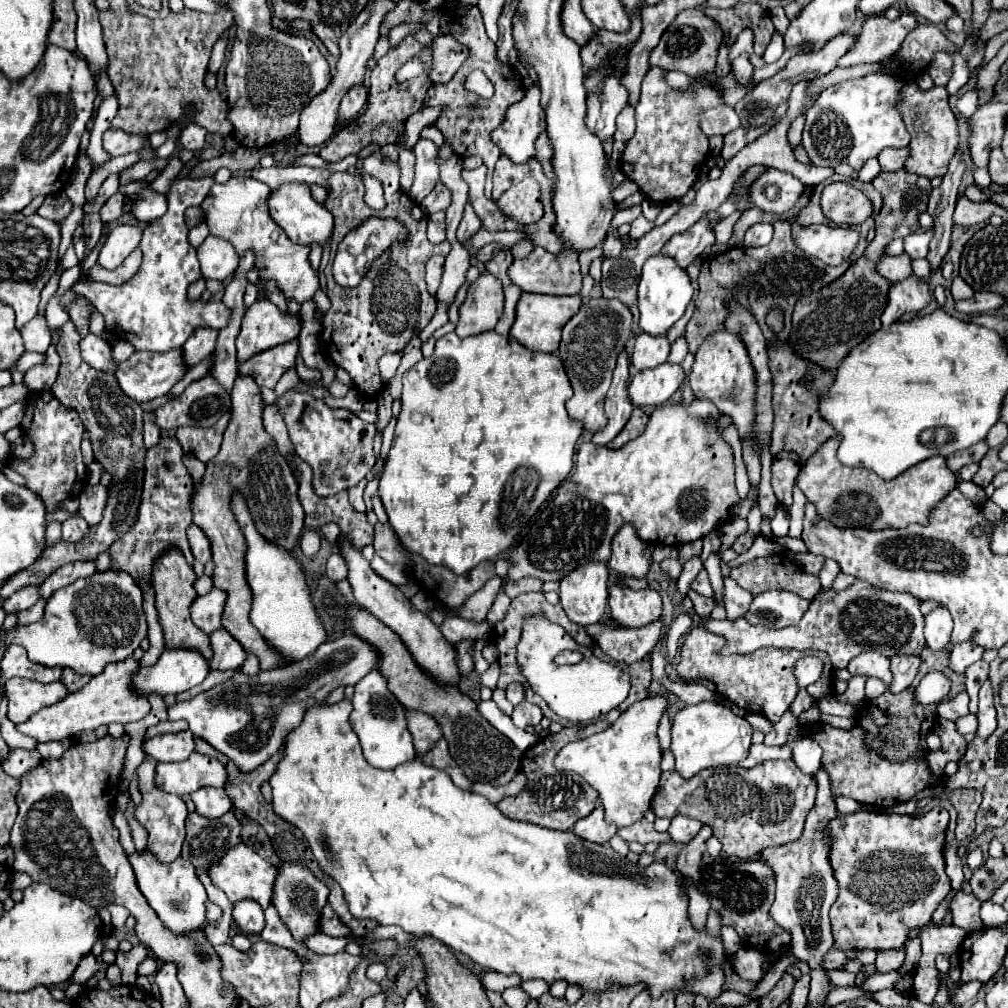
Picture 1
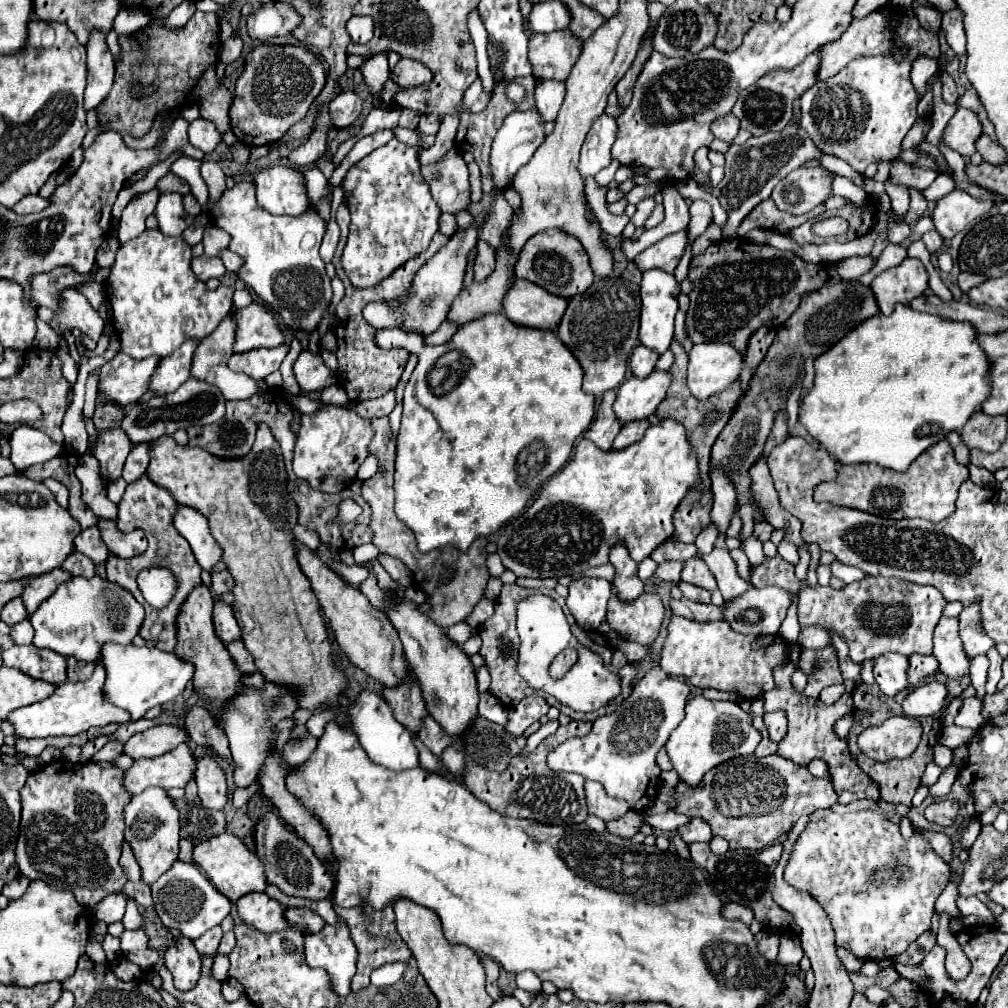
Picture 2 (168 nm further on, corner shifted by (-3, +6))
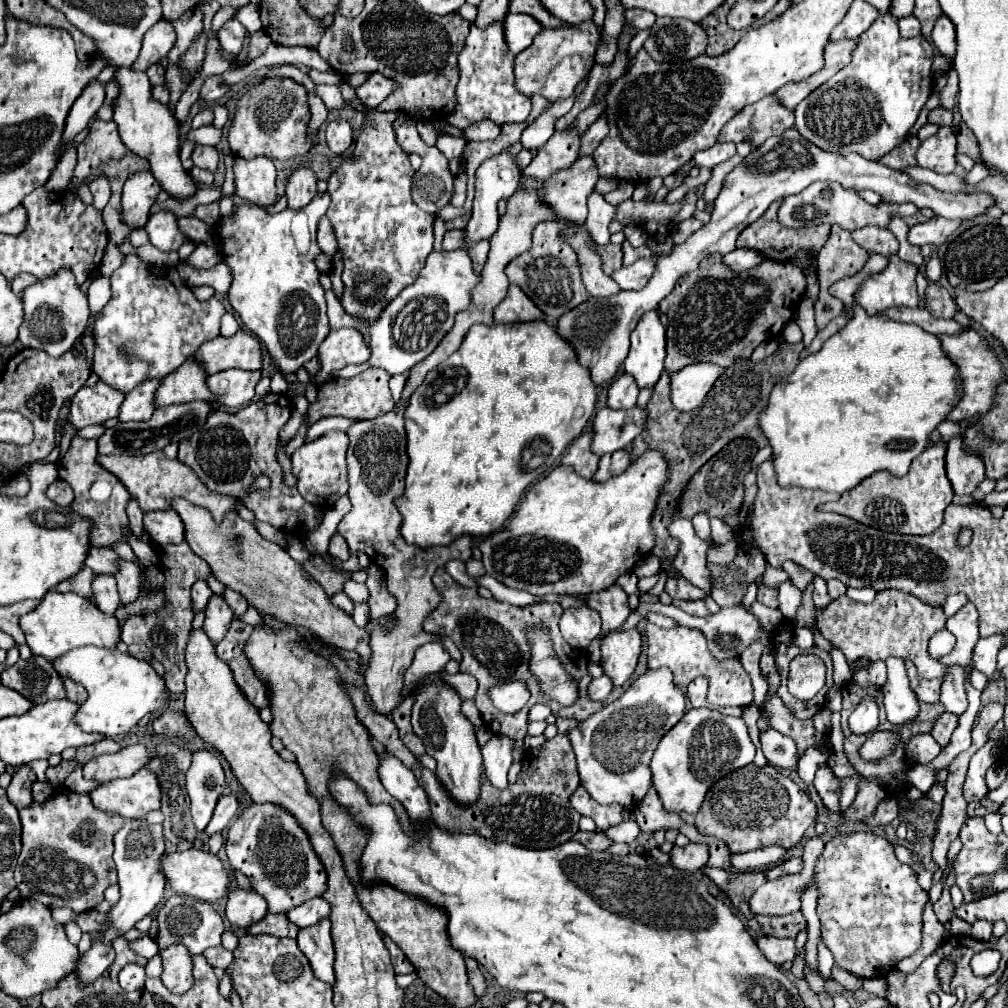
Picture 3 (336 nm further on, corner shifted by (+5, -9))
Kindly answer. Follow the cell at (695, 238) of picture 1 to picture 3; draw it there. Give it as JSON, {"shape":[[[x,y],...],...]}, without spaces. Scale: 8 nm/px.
{"shape":[[[640,258],[630,266],[622,266],[612,274],[622,290],[640,290],[646,286],[648,278],[654,272],[654,258]]]}

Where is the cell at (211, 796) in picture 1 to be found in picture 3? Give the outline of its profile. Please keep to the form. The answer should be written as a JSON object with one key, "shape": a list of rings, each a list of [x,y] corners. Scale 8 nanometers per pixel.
{"shape":[[[210,750],[194,752],[192,766],[186,772],[186,790],[190,796],[190,814],[198,832],[202,832],[214,812],[218,798],[224,792],[224,770]]]}

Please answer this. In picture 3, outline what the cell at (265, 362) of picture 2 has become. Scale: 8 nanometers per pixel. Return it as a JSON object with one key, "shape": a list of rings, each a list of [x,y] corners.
{"shape":[[[224,370],[206,378],[216,404],[222,408],[242,408],[254,396],[254,386],[260,380],[260,370]]]}

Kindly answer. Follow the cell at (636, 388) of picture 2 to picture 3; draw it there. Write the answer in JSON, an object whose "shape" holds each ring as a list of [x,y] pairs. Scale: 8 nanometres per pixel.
{"shape":[[[634,406],[630,410],[602,408],[592,420],[592,452],[596,456],[612,454],[626,448],[646,428],[646,410]]]}

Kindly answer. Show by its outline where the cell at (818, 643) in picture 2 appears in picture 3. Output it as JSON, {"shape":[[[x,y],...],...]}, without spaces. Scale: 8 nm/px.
{"shape":[[[808,626],[796,628],[796,630],[794,630],[794,642],[796,642],[796,646],[800,646],[802,650],[812,648],[812,646],[814,646],[814,632],[812,632],[812,628],[808,628]]]}

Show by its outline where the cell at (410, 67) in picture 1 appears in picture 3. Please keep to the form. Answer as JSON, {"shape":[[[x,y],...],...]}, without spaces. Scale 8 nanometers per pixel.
{"shape":[[[370,74],[368,80],[356,88],[356,96],[364,106],[376,108],[394,88],[396,88],[396,82],[384,78],[382,74]]]}

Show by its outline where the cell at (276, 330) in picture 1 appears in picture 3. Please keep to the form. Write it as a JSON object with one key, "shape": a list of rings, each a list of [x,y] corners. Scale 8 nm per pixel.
{"shape":[[[242,330],[232,338],[218,336],[208,344],[202,344],[194,356],[206,370],[206,374],[216,374],[230,368],[242,370],[260,370],[262,368],[262,352],[260,342]]]}

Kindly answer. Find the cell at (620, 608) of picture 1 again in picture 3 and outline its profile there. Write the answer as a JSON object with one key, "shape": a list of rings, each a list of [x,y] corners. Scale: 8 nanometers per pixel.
{"shape":[[[636,628],[626,632],[610,632],[602,640],[600,666],[614,686],[622,686],[632,676],[640,650],[642,638]]]}

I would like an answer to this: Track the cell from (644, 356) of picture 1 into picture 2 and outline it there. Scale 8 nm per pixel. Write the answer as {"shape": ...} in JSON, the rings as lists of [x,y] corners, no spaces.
{"shape":[[[644,345],[634,347],[632,355],[630,355],[630,369],[636,377],[648,377],[658,361],[658,353],[652,353],[650,349],[644,349]]]}

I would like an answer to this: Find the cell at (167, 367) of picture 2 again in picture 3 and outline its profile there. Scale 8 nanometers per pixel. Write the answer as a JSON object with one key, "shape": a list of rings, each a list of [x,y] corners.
{"shape":[[[146,380],[140,384],[140,388],[134,388],[126,394],[124,402],[120,404],[118,422],[130,422],[130,420],[150,420],[154,412],[154,392],[158,388],[160,380]]]}

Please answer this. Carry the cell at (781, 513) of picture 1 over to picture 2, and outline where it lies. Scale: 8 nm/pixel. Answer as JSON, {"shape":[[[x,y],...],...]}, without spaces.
{"shape":[[[782,539],[782,543],[778,545],[778,553],[786,559],[786,561],[790,561],[790,563],[798,563],[798,551],[796,551],[796,547],[788,541],[788,539]]]}

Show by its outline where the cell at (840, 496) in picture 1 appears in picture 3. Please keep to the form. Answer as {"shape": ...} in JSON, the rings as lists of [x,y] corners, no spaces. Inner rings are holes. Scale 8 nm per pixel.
{"shape":[[[944,440],[930,444],[920,456],[916,456],[916,460],[912,460],[912,468],[904,478],[892,476],[890,472],[876,472],[868,476],[864,482],[860,482],[856,488],[844,492],[838,502],[822,504],[820,510],[850,516],[866,526],[874,526],[884,532],[914,534],[914,536],[932,534],[942,524],[944,510],[954,496],[952,486],[946,480],[944,456],[946,456]],[[878,494],[880,494],[880,502],[878,502]]]}

